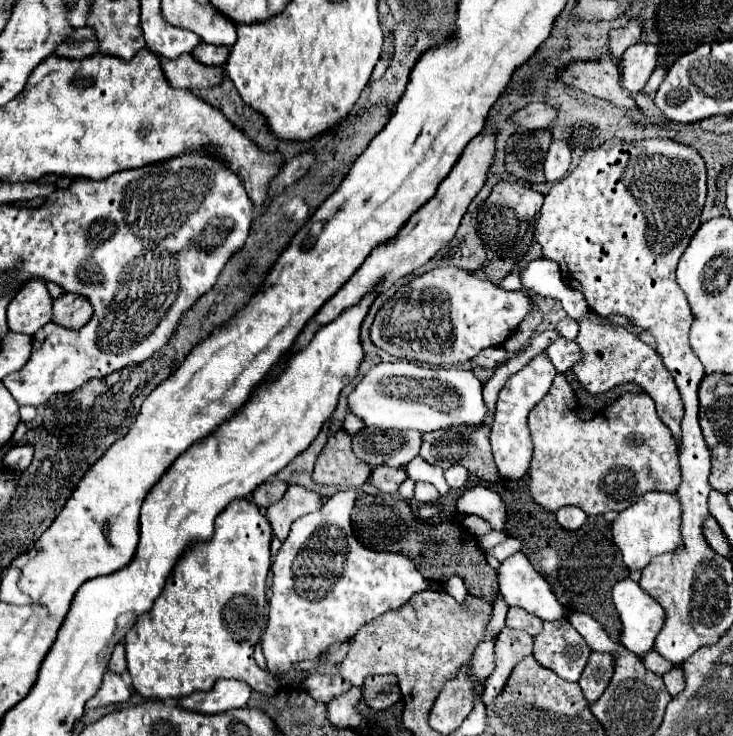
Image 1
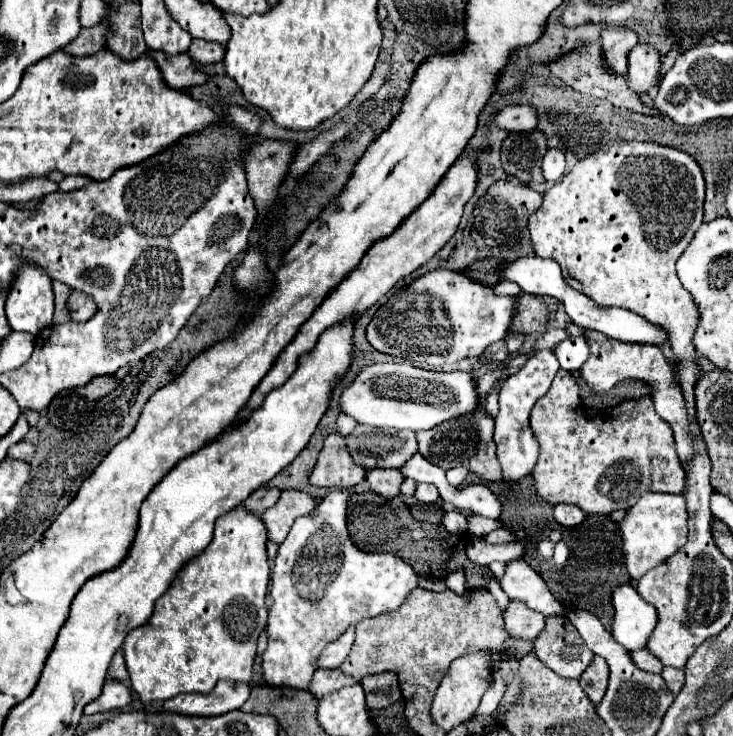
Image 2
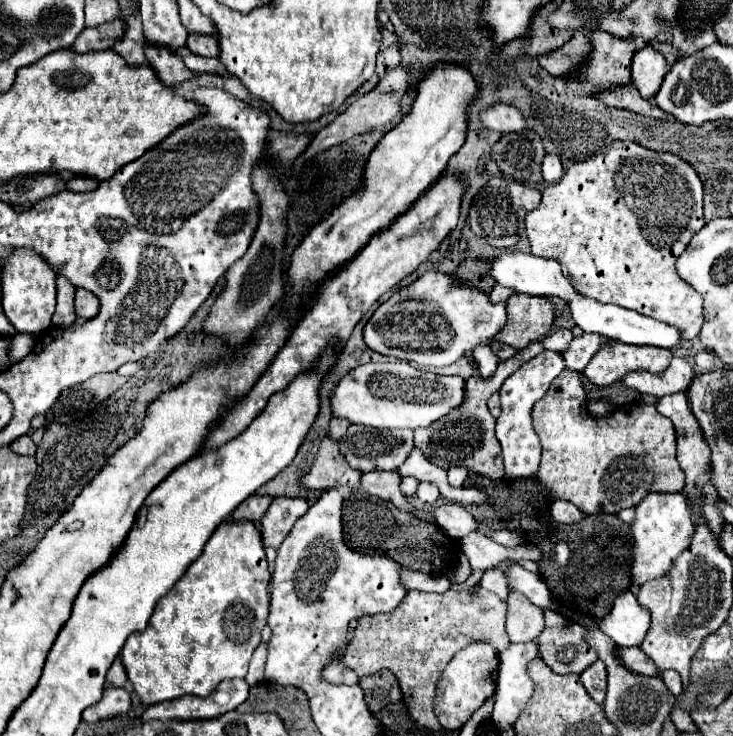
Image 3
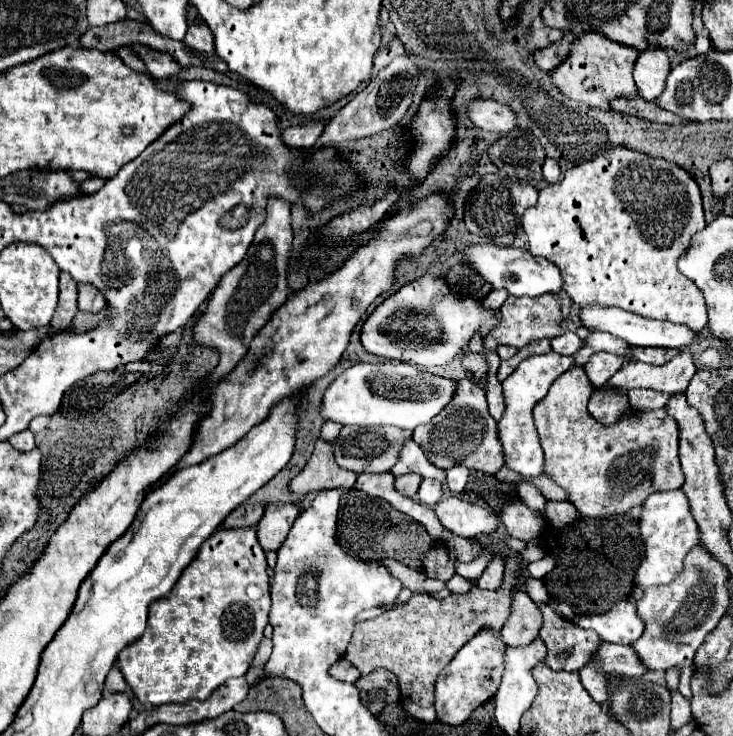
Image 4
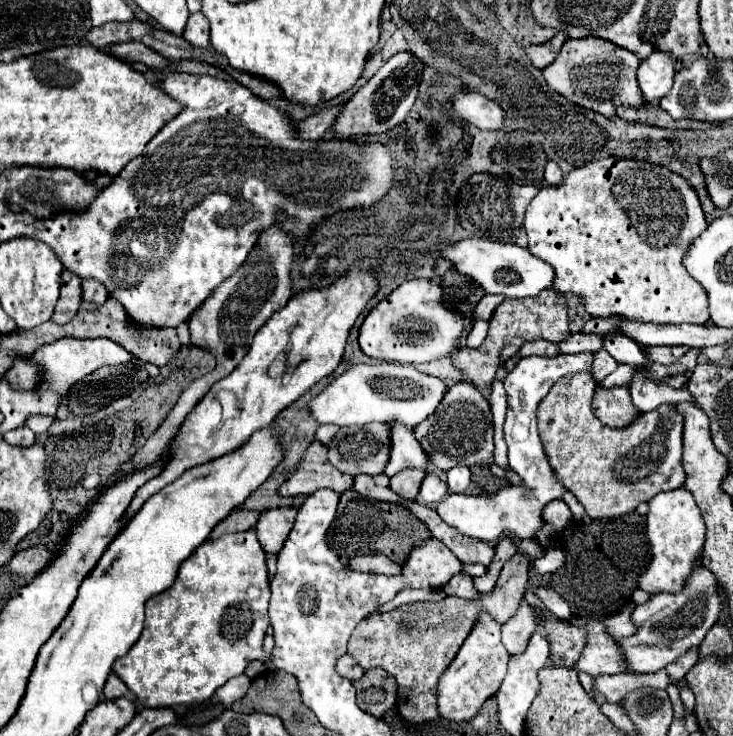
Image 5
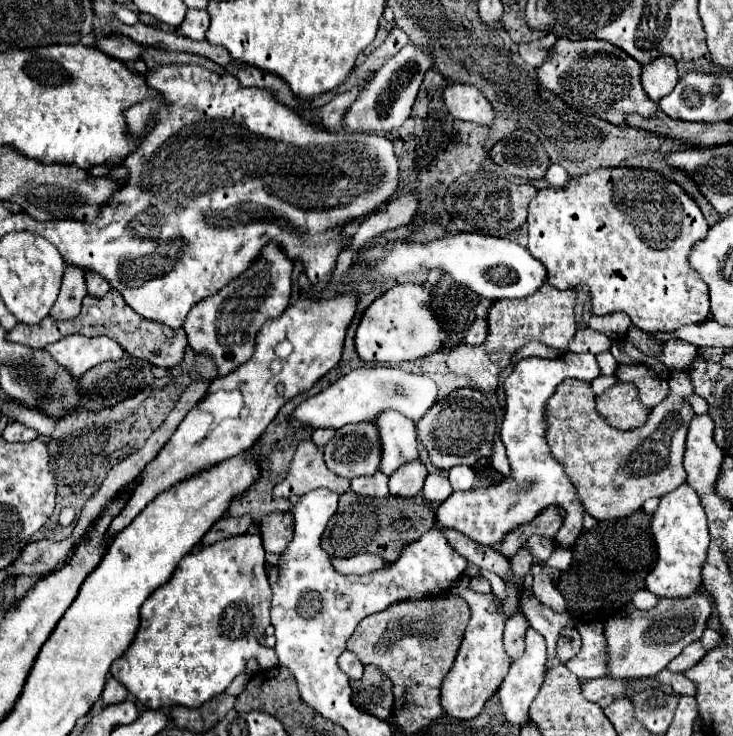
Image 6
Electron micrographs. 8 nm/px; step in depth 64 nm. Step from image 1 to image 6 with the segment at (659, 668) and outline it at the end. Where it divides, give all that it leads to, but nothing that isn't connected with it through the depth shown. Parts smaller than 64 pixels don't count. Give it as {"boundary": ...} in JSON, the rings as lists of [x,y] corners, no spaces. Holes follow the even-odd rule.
{"boundary":[[[588,622],[578,626],[582,636],[582,650],[568,660],[568,670],[582,680],[600,678],[606,674],[606,644],[600,622]]]}

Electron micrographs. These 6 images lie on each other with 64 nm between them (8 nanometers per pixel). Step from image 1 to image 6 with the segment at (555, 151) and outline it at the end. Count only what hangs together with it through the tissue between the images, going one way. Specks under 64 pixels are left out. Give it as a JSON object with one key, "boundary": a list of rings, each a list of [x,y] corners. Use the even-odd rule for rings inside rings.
{"boundary":[[[552,164],[552,166],[548,168],[544,180],[546,180],[552,188],[564,188],[564,186],[568,186],[570,176],[568,176],[568,172],[566,172],[560,164]]]}

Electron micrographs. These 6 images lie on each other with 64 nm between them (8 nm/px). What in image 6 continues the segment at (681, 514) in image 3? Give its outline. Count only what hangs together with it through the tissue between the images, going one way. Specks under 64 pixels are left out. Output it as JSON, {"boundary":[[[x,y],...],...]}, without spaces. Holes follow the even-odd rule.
{"boundary":[[[682,484],[670,494],[660,498],[660,506],[652,518],[652,534],[656,540],[656,550],[660,562],[648,574],[648,588],[658,598],[688,598],[702,586],[702,566],[708,556],[708,520],[704,516],[704,506],[694,488]]]}

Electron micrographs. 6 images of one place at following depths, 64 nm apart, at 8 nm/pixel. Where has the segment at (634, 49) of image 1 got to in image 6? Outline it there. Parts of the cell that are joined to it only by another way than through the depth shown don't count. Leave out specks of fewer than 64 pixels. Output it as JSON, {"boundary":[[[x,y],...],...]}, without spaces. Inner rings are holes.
{"boundary":[[[660,56],[642,68],[642,88],[650,100],[660,102],[678,84],[678,68],[672,56]]]}

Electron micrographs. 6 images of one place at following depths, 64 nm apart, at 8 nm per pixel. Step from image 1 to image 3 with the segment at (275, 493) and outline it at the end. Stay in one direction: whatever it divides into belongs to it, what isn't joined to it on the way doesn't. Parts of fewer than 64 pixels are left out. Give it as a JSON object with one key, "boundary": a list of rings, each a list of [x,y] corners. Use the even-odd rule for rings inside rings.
{"boundary":[[[258,496],[248,498],[248,500],[232,514],[232,520],[252,520],[252,522],[258,522],[258,520],[264,516],[264,512],[268,510],[270,500],[272,500],[272,498],[258,498]]]}

